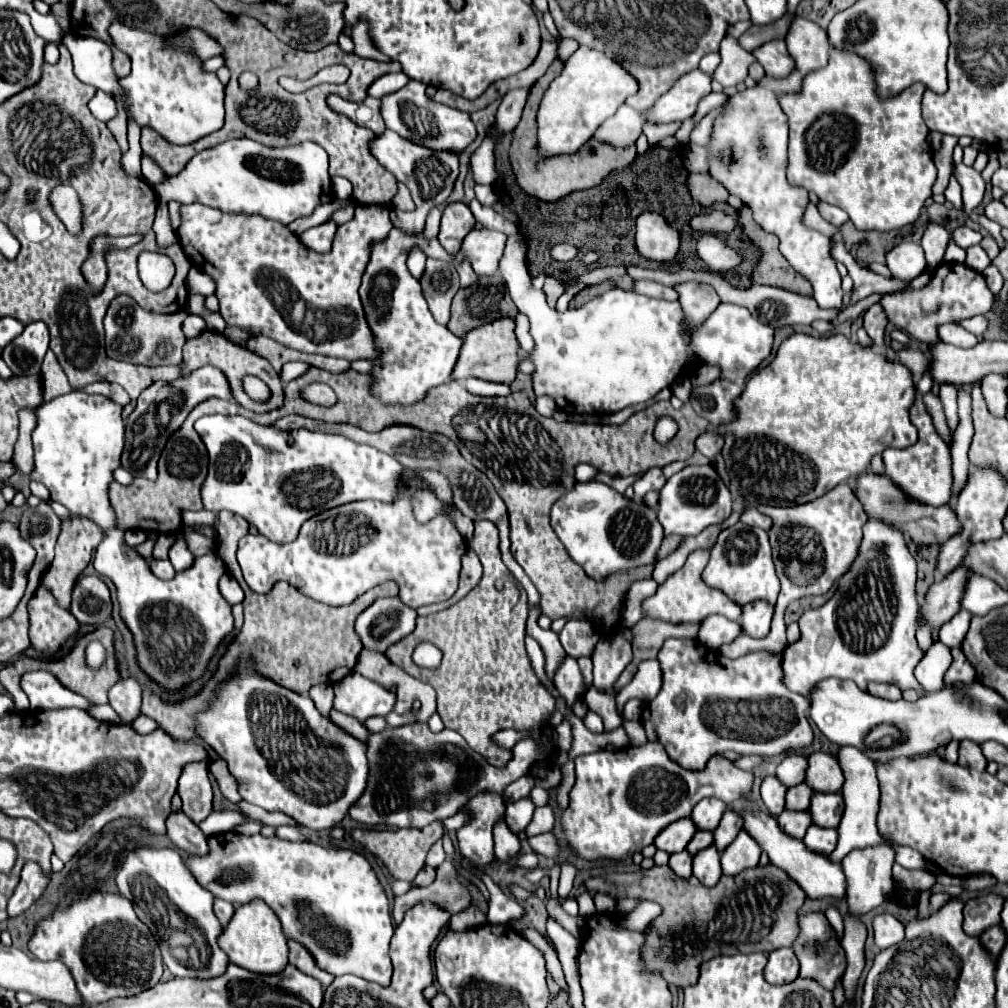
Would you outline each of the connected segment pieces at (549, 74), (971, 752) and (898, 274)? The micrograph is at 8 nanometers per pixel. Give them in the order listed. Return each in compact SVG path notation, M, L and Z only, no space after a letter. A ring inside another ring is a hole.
M556 59L554 65L550 65L550 69L544 73L544 77L540 77L528 97L528 103L524 107L522 119L518 123L518 127L514 129L514 141L512 141L512 149L510 149L510 163L512 169L516 173L516 181L518 185L530 193L532 197L538 197L542 201L558 201L562 199L566 193L578 191L578 189L590 189L596 187L598 183L602 183L602 179L606 175L610 175L614 169L624 169L628 167L634 157L636 157L636 147L630 145L626 149L618 149L614 145L606 145L598 139L590 139L586 141L586 145L582 145L582 149L578 149L578 153L570 153L570 155L562 155L562 157L538 157L538 141L536 141L536 113L538 113L538 105L540 99L544 95L544 91L548 89L548 85L560 75L564 67L564 61Z
M962 741L958 750L958 763L964 767L972 767L978 771L986 769L986 757L982 755L982 749L974 741Z
M900 243L886 255L886 265L896 279L908 281L926 271L928 263L918 243Z

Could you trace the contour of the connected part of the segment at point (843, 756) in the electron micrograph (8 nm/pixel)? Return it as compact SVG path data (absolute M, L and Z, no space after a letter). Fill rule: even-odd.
M842 747L838 751L838 759L840 759L840 765L844 769L844 777L846 777L846 783L842 787L846 811L844 811L842 821L838 825L838 833L840 833L838 845L830 855L834 861L842 861L842 857L846 857L852 849L862 849L862 847L870 847L885 842L878 833L876 825L880 787L878 787L878 779L876 779L874 761L854 747Z

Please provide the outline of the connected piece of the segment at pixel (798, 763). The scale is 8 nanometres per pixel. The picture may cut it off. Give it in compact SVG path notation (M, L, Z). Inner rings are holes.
M792 753L788 755L780 765L778 765L778 779L786 785L786 787L794 787L798 783L802 783L806 779L806 761L808 755L802 753Z

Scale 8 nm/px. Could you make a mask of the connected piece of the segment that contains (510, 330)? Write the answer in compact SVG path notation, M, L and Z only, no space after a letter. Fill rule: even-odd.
M500 317L498 321L490 321L486 325L480 325L478 329L472 329L462 345L460 359L454 367L452 377L462 381L466 377L480 377L486 381L496 383L512 383L518 373L518 363L524 359L524 353L518 345L518 339L514 335L514 319Z

